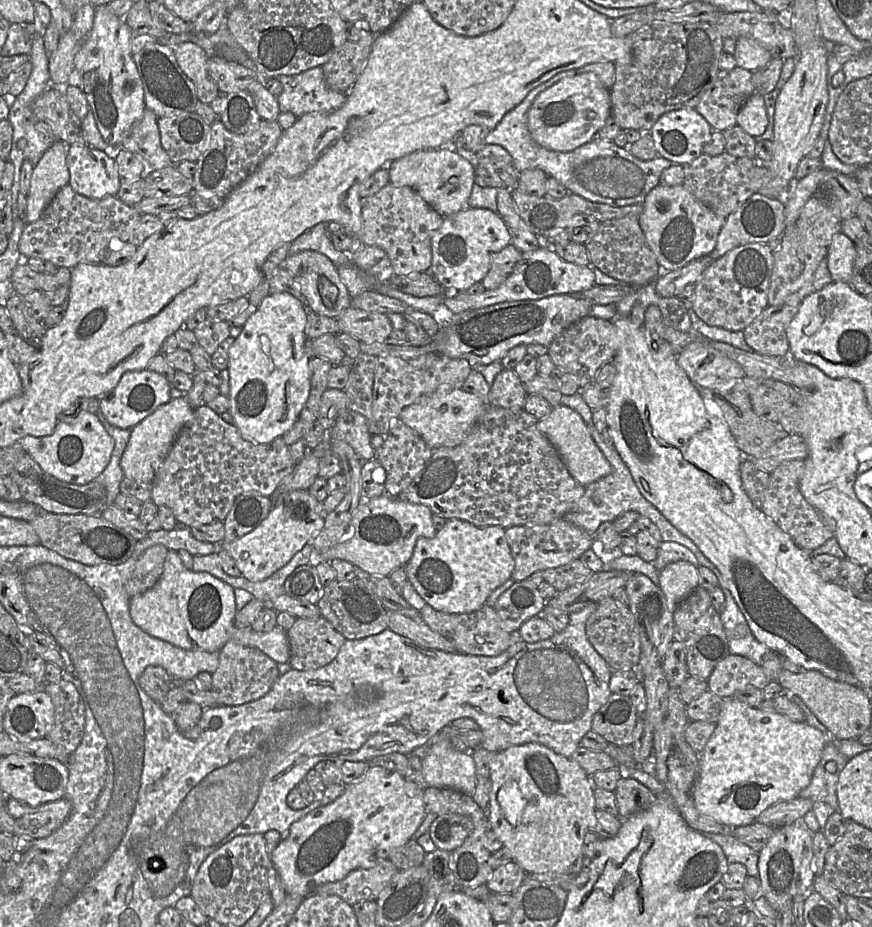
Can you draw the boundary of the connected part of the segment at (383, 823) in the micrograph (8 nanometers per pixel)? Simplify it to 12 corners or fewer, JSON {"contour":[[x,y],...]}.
{"contour":[[370,766],[271,853],[307,897],[405,845],[422,790]]}

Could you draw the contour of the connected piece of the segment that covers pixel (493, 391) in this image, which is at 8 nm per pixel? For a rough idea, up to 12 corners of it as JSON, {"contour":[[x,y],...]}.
{"contour":[[504,368],[486,403],[523,409],[527,395],[514,369]]}

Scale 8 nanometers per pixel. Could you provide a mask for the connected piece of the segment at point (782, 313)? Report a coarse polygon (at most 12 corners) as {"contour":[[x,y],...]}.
{"contour":[[799,305],[768,306],[744,330],[766,356],[789,352]]}

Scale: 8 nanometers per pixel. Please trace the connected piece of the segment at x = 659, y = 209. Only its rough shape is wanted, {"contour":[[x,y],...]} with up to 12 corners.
{"contour":[[659,184],[639,223],[662,271],[708,256],[726,218]]}

